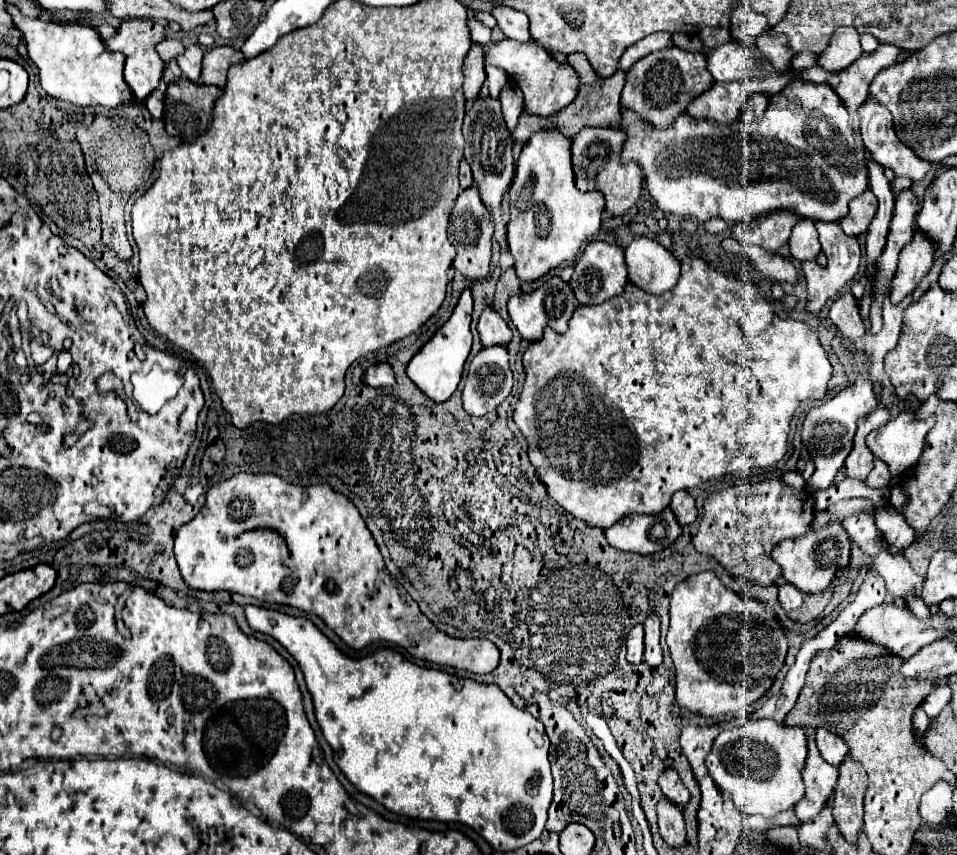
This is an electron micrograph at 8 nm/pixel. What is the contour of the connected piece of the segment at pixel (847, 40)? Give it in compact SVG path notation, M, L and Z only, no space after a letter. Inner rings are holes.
M845 26L833 32L829 46L817 58L817 66L821 66L827 72L841 72L847 66L851 66L859 56L861 56L859 34L855 32L855 28Z

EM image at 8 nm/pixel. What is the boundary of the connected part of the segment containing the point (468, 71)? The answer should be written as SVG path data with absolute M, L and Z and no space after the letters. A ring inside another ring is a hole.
M473 44L463 60L463 76L465 76L465 98L471 102L477 98L483 82L485 82L485 56L479 44Z

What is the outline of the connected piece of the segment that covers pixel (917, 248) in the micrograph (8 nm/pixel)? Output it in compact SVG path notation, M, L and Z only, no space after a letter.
M915 232L913 240L901 250L899 256L899 268L893 278L891 286L891 302L899 304L905 296L913 294L921 278L931 270L933 266L933 244L929 240Z

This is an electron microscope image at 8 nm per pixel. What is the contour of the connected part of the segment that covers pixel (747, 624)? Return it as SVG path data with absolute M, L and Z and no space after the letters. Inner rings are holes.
M701 572L679 582L671 594L671 624L667 646L677 674L677 704L693 714L719 716L739 712L759 700L773 684L787 654L787 640L775 616L755 600L747 600L725 588L713 572Z

